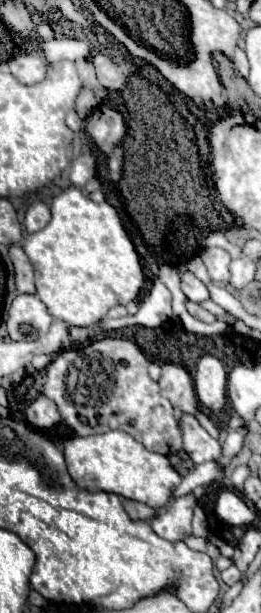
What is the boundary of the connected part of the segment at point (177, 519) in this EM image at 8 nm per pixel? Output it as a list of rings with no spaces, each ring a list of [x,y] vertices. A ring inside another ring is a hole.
[[[192,492],[182,498],[176,498],[162,514],[154,518],[152,530],[168,542],[176,542],[182,540],[184,536],[190,536],[192,534],[190,522],[192,522],[192,512],[196,508],[196,502],[198,498]]]

